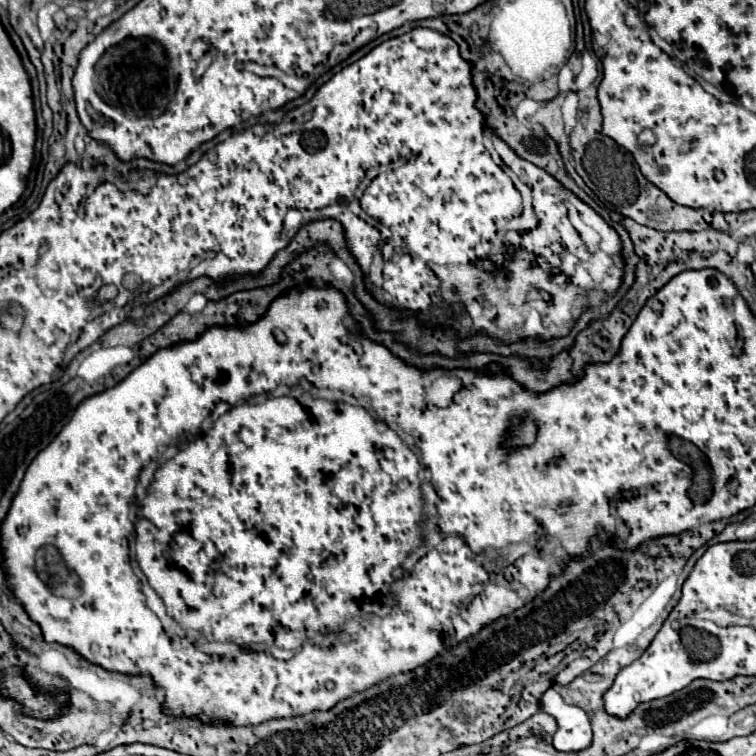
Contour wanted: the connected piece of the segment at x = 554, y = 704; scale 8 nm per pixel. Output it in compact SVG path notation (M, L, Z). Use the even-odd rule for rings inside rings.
M556 689L544 693L542 709L558 721L558 731L554 733L554 747L558 751L582 751L592 743L588 715L580 707L564 703Z

